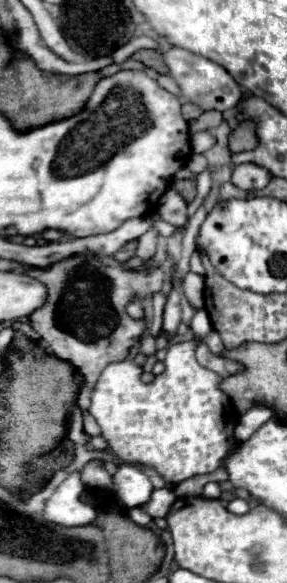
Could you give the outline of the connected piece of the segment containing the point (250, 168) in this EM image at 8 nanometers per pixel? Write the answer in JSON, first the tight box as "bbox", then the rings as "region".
{"bbox":[231,164,271,192],"region":[[[239,164],[233,168],[233,176],[231,176],[231,182],[245,192],[263,190],[269,184],[269,180],[271,176],[267,174],[267,170],[259,168],[257,164]]]}

